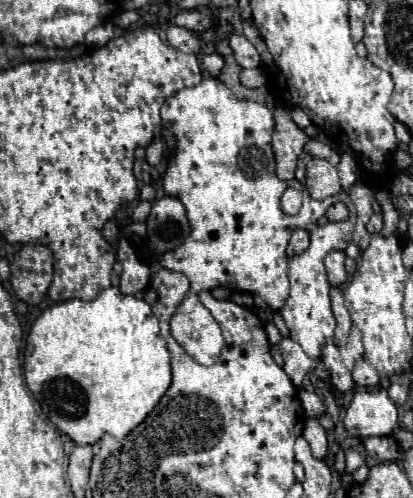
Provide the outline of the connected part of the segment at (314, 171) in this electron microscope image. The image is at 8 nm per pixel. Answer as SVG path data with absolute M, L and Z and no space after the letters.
M313 158L307 164L307 190L311 198L315 200L325 200L329 196L335 196L341 192L341 182L337 176L337 168L331 166L323 158Z

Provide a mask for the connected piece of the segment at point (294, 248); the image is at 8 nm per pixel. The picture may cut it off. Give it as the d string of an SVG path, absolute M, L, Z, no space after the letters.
M295 230L295 232L291 234L289 246L291 246L291 252L293 252L293 254L305 252L305 248L309 246L309 232L307 232L307 230Z

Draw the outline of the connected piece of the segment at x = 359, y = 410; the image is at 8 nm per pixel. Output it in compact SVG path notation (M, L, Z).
M379 390L377 394L355 392L343 424L355 438L387 436L397 424L397 406L385 390Z

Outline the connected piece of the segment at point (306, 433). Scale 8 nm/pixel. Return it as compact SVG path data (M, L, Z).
M309 418L303 430L303 438L309 442L315 458L325 458L327 454L327 434L319 424L319 418Z

